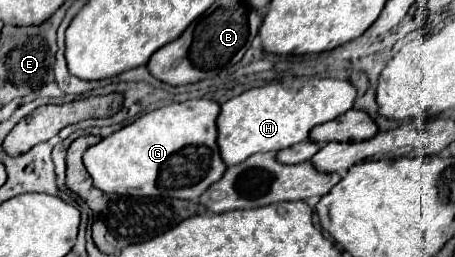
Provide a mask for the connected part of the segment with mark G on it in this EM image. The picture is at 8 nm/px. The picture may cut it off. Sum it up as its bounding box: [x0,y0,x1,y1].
[83,100,225,200]

